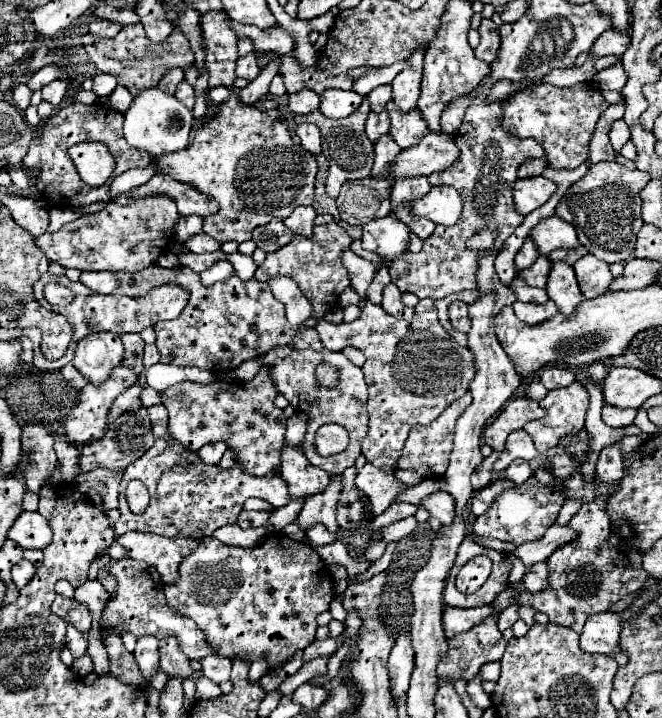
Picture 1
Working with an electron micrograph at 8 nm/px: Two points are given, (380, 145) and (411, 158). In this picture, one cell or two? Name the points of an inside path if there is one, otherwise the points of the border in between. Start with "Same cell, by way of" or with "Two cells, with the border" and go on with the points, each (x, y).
Two cells, with the border (394, 179), (394, 173), (391, 172), (391, 167), (395, 161), (395, 158), (401, 153), (402, 149)

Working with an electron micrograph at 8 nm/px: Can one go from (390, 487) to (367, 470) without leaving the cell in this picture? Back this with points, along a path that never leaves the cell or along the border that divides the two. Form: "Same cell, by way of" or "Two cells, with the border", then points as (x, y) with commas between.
Same cell, by way of (375, 472)

